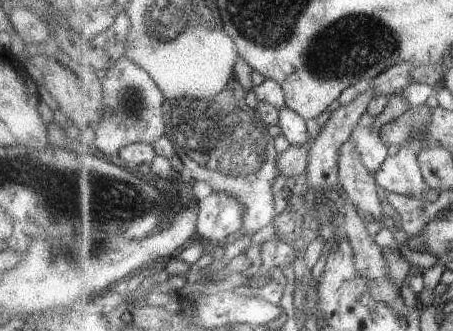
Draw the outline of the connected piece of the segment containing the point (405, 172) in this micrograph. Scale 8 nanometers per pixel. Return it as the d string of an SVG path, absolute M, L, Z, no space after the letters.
M422 139L414 140L403 147L397 147L397 153L383 163L379 175L375 175L382 192L392 192L404 197L422 199L423 193L431 190L425 181L418 163L418 154Z

